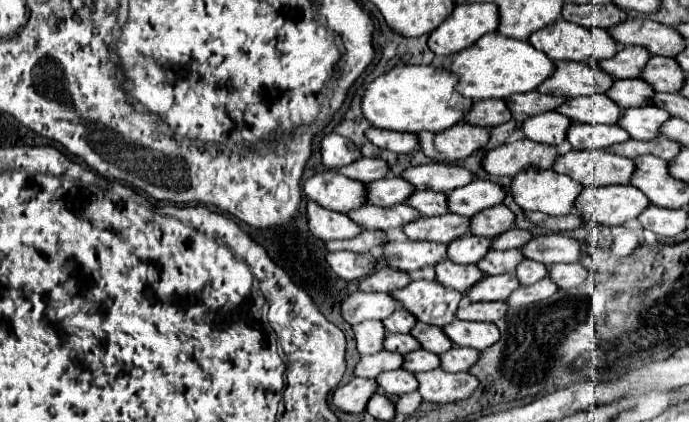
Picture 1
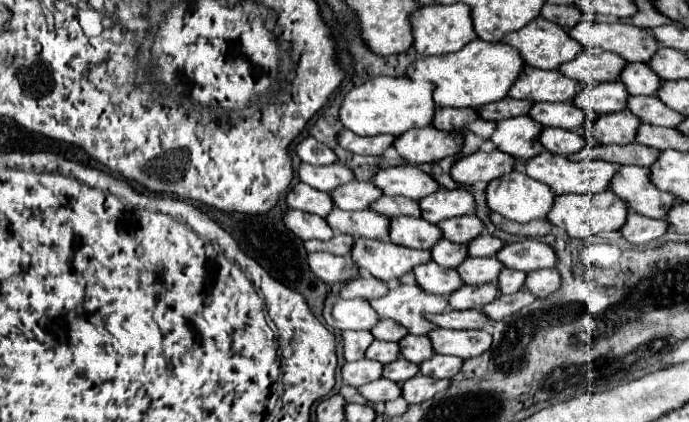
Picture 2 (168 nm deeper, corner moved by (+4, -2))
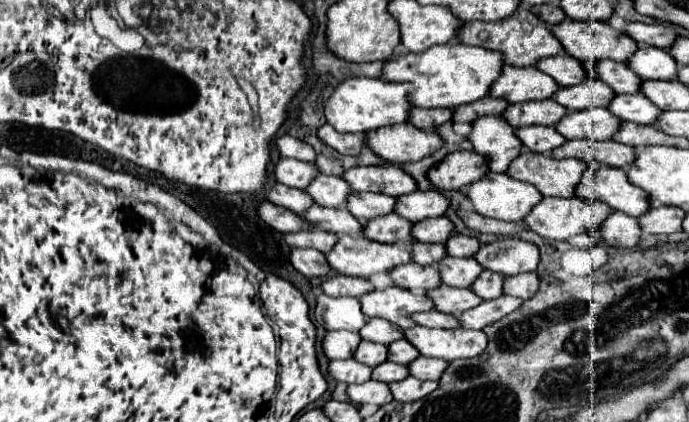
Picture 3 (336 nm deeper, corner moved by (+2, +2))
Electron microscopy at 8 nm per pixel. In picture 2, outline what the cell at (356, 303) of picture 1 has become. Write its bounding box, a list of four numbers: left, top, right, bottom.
[322,295,378,329]

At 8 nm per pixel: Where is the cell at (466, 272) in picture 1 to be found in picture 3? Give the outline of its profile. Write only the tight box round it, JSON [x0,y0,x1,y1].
[390,263,442,293]

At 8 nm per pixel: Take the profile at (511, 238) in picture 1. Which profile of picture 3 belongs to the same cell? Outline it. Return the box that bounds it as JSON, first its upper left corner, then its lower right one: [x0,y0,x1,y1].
[446,235,480,257]

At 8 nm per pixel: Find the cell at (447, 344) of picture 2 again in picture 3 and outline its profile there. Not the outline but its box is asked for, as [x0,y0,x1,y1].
[404,327,488,361]

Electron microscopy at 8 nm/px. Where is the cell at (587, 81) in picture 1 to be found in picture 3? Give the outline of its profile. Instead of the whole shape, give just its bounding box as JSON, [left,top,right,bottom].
[490,67,558,103]

